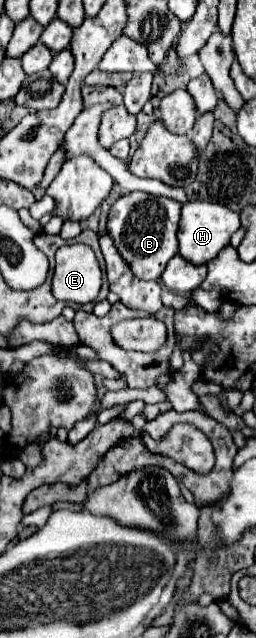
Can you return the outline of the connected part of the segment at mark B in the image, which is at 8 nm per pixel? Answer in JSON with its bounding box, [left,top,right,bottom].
[108,191,182,279]

